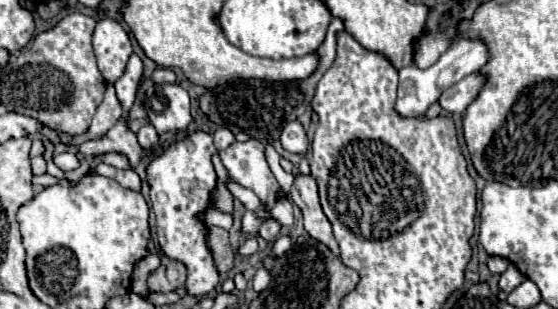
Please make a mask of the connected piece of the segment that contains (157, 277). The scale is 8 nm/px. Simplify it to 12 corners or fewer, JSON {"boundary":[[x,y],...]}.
{"boundary":[[169,261],[149,275],[149,289],[155,293],[169,293],[185,285],[185,265],[177,281],[167,279]]}

